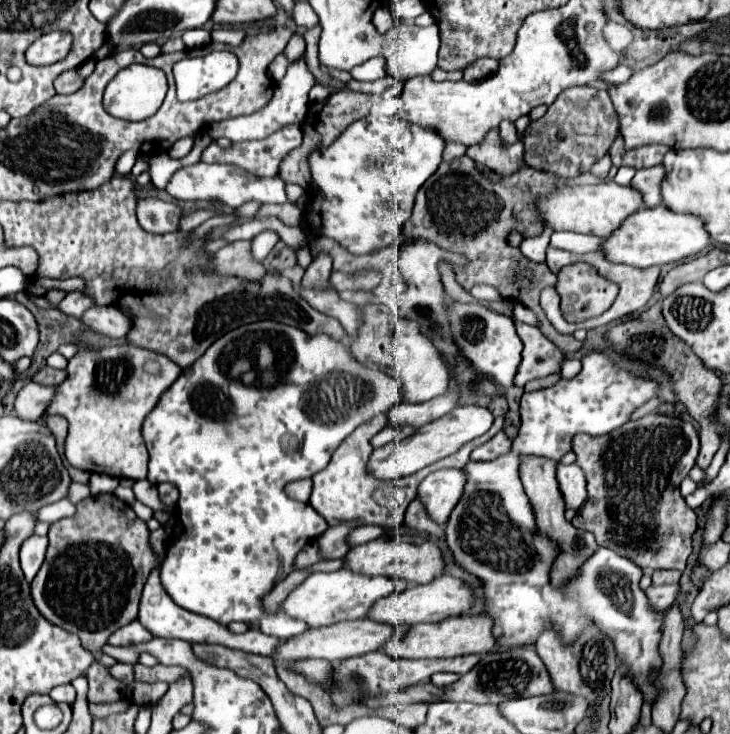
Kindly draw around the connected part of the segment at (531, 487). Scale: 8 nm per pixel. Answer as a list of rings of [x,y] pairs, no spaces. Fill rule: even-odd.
[[[533,456],[525,458],[523,464],[521,464],[521,480],[523,480],[523,488],[527,492],[527,498],[533,506],[539,536],[545,536],[545,538],[553,540],[553,544],[559,550],[559,554],[557,554],[557,558],[553,560],[553,566],[551,566],[551,584],[555,588],[561,588],[561,584],[565,584],[567,580],[577,576],[581,564],[585,560],[589,560],[599,546],[597,546],[593,534],[589,534],[585,530],[579,530],[571,522],[565,520],[565,516],[563,516],[565,502],[561,498],[561,490],[559,490],[557,480],[555,480],[555,466],[557,464],[553,464],[551,460],[541,460],[541,458],[533,458]]]

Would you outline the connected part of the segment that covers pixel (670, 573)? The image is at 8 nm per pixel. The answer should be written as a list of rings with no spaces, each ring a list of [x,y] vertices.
[[[655,570],[653,572],[653,586],[661,586],[661,584],[677,584],[681,580],[679,570]]]

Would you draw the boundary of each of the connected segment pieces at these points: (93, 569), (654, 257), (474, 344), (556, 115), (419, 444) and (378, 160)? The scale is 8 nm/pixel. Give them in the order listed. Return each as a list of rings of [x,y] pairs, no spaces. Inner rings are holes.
[[[115,494],[89,496],[77,504],[75,516],[63,518],[51,526],[47,558],[31,582],[31,598],[47,622],[79,636],[85,650],[99,654],[115,630],[137,618],[143,584],[157,566],[159,560],[149,542],[147,524],[135,516],[131,506],[121,502]]]
[[[665,204],[657,208],[643,208],[629,216],[613,236],[607,238],[603,244],[603,252],[607,254],[609,260],[617,264],[631,264],[637,268],[647,268],[647,266],[663,266],[671,262],[679,262],[685,258],[693,258],[707,250],[711,244],[711,236],[705,228],[705,222],[699,216],[693,214],[677,214],[665,208]]]
[[[451,302],[447,308],[447,320],[451,326],[451,336],[465,360],[471,362],[475,370],[479,370],[485,376],[491,376],[495,382],[499,382],[505,388],[513,386],[513,376],[517,372],[517,366],[521,362],[521,350],[523,344],[515,332],[513,320],[495,312],[493,308],[487,308],[477,302]]]
[[[575,86],[549,106],[541,120],[529,124],[525,132],[525,164],[535,170],[555,172],[561,178],[577,178],[587,174],[591,166],[603,158],[619,132],[619,116],[607,90],[591,86]]]
[[[471,404],[471,406],[457,406],[453,412],[417,428],[409,438],[389,442],[381,448],[375,448],[369,460],[369,474],[377,476],[379,480],[397,480],[401,476],[409,476],[411,472],[417,472],[453,452],[457,452],[467,442],[483,436],[493,424],[493,414],[489,408]]]
[[[375,116],[353,122],[345,130],[345,134],[339,136],[329,148],[325,148],[323,152],[313,152],[311,156],[311,172],[317,184],[317,192],[309,194],[307,224],[317,234],[337,240],[353,254],[369,254],[373,250],[391,246],[405,220],[411,216],[417,190],[441,164],[443,148],[443,136],[435,128],[425,128],[423,124]]]

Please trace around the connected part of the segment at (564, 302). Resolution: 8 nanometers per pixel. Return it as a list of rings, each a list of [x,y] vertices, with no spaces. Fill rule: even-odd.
[[[577,262],[557,274],[555,286],[561,296],[561,312],[567,322],[583,322],[603,314],[617,298],[617,284],[599,276],[589,264]]]

